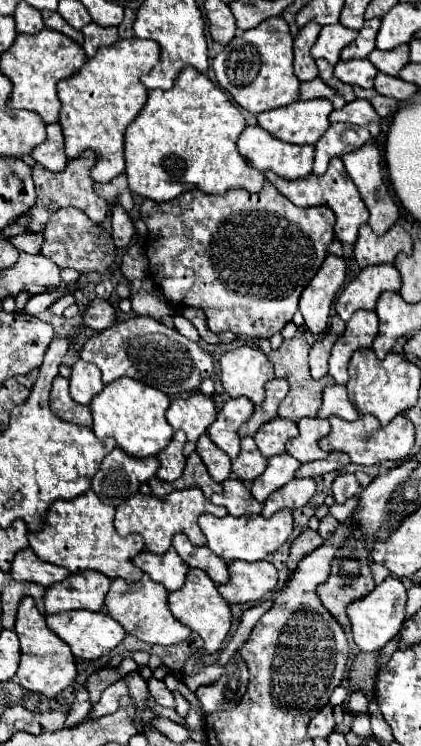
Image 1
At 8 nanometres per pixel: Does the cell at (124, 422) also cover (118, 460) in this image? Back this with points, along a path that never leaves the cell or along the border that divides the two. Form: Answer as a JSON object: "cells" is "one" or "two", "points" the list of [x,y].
{"cells":"two","points":[[116,445],[119,445],[126,453],[129,453],[129,456],[134,457]]}

